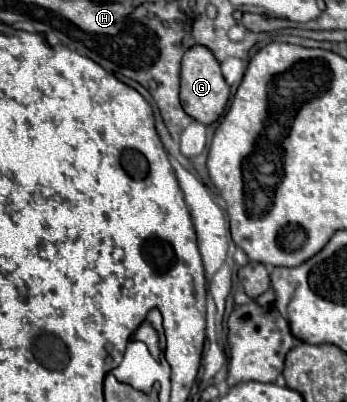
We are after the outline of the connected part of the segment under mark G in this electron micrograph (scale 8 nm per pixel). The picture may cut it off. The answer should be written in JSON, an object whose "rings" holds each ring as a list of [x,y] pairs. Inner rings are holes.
{"rings":[[[193,46],[185,52],[181,62],[181,106],[183,110],[201,124],[213,124],[225,112],[229,100],[229,86],[223,80],[219,62],[205,46]]]}

